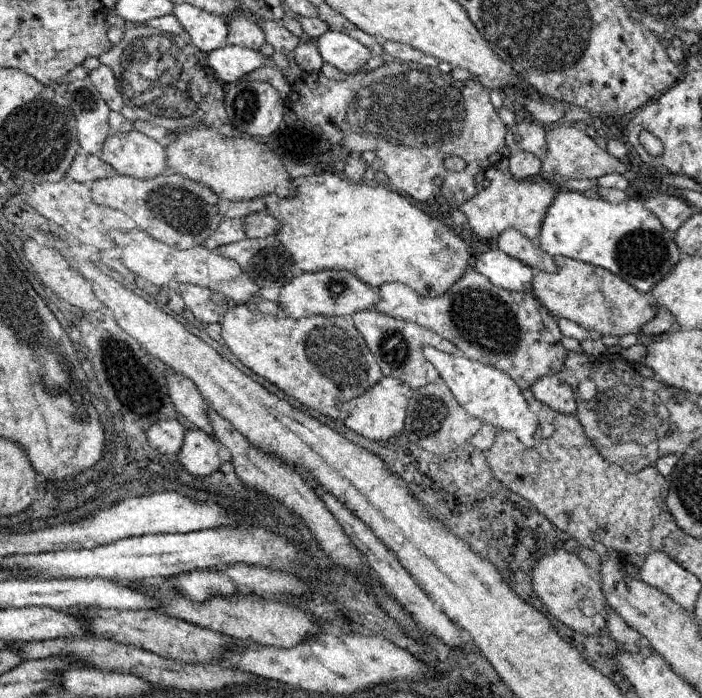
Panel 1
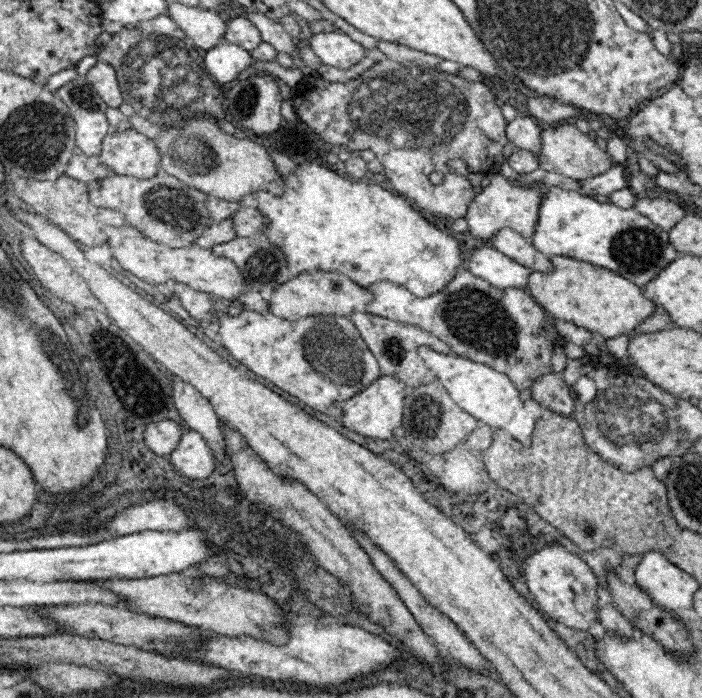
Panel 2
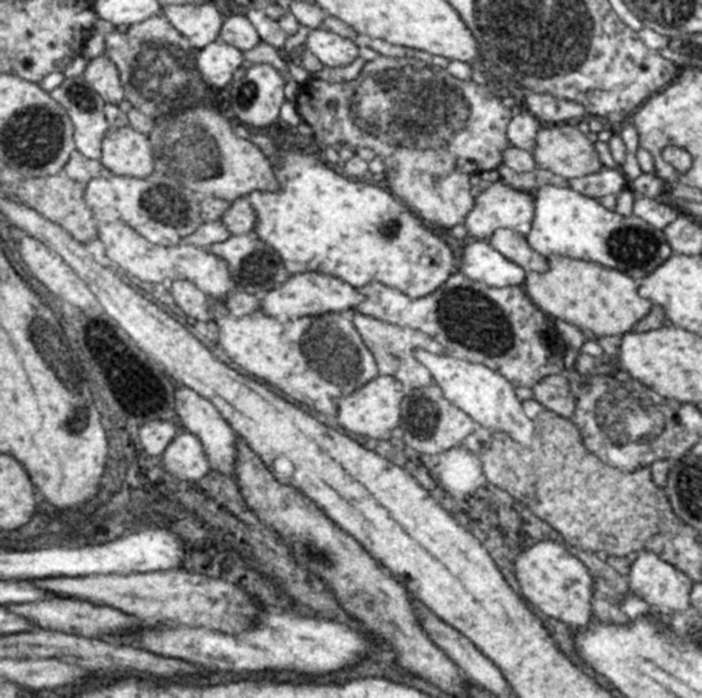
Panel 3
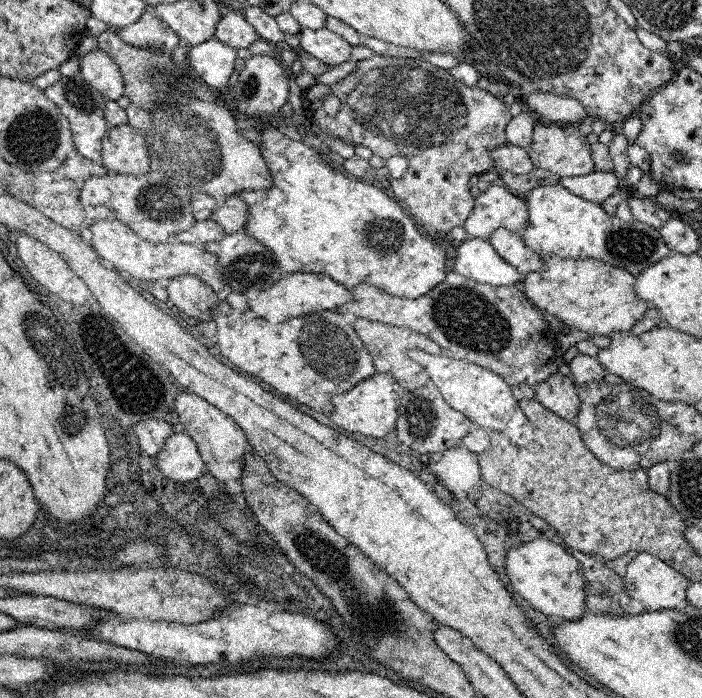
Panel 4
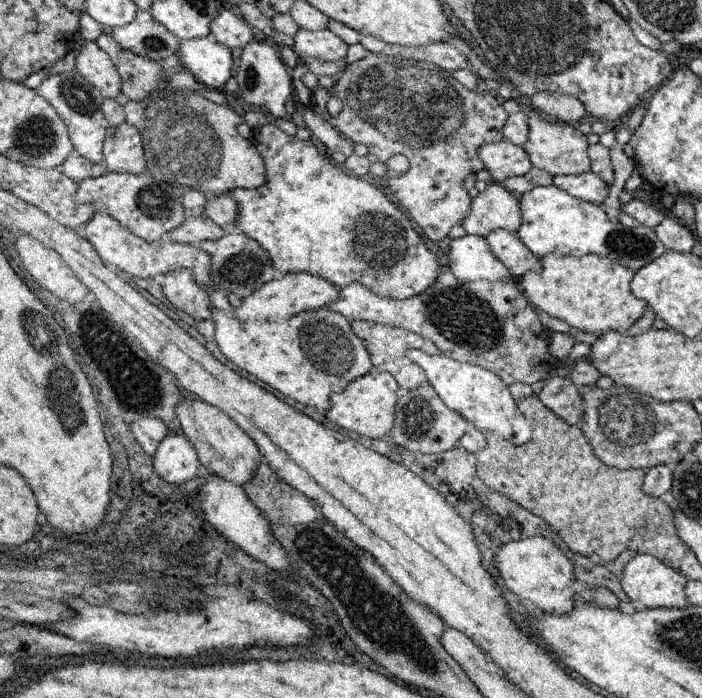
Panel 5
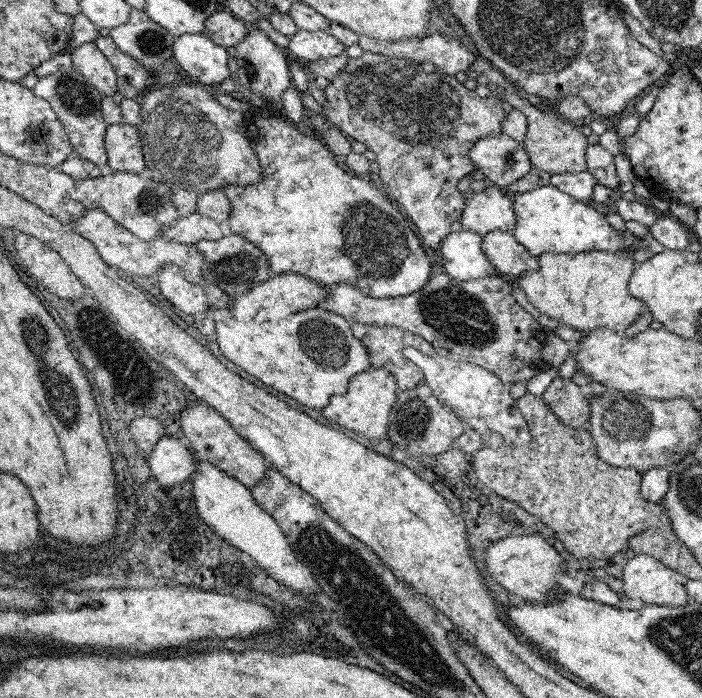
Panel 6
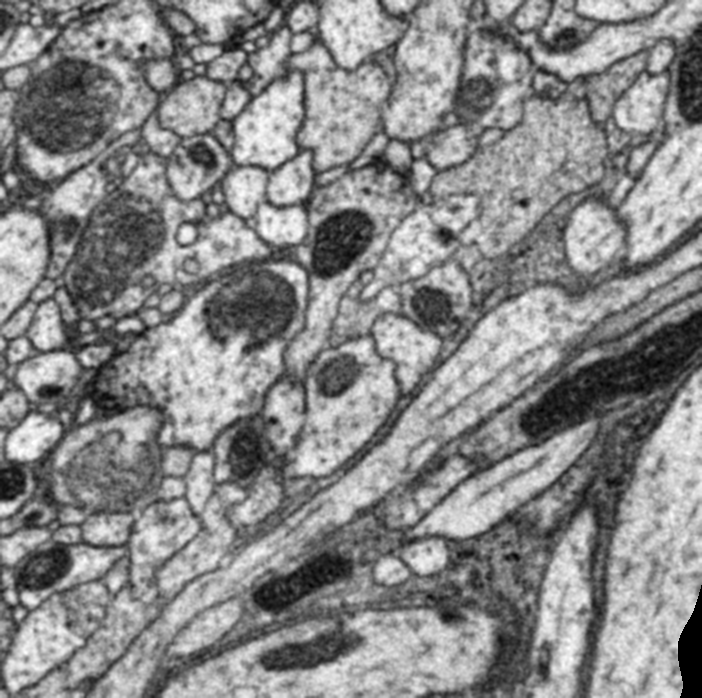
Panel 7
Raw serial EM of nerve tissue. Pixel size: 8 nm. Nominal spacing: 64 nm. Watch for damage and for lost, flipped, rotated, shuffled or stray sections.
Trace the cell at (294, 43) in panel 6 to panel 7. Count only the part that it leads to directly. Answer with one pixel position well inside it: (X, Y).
(47, 332)

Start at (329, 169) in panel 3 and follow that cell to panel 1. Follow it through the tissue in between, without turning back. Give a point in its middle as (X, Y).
(330, 223)

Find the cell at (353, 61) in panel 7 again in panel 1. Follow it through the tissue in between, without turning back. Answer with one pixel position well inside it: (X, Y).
(696, 293)

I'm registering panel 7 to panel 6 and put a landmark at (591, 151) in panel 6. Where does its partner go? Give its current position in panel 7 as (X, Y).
(208, 73)

